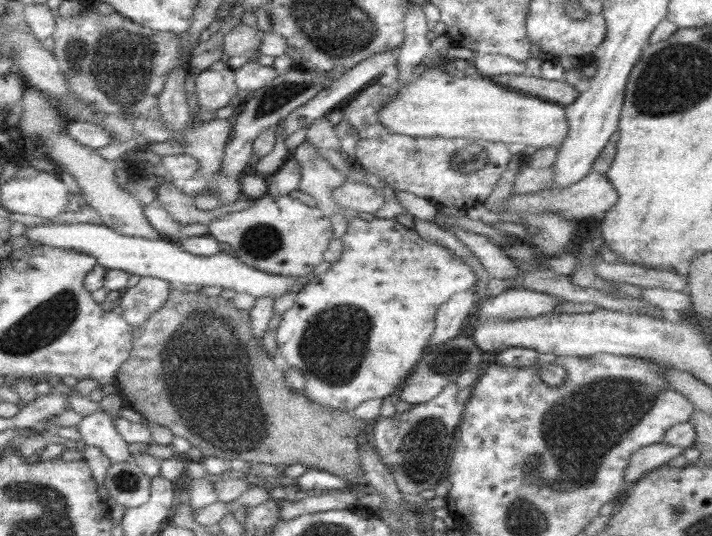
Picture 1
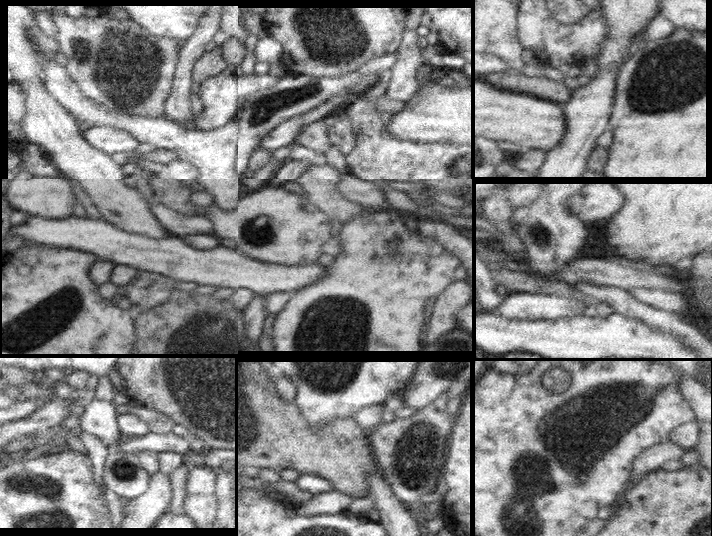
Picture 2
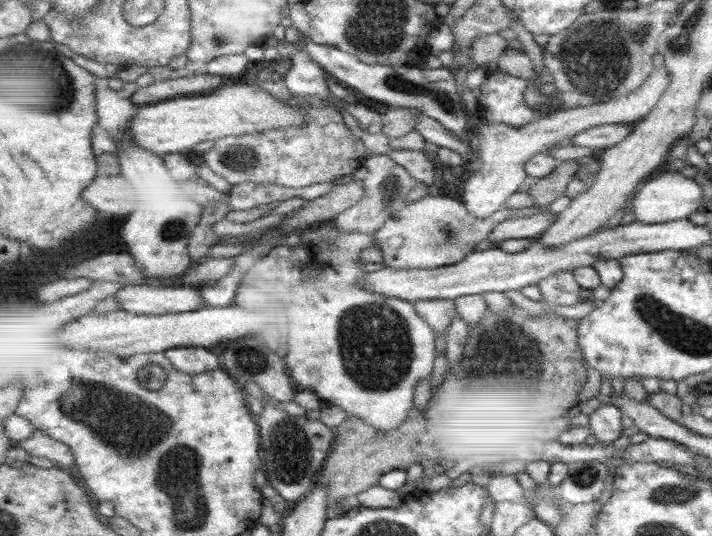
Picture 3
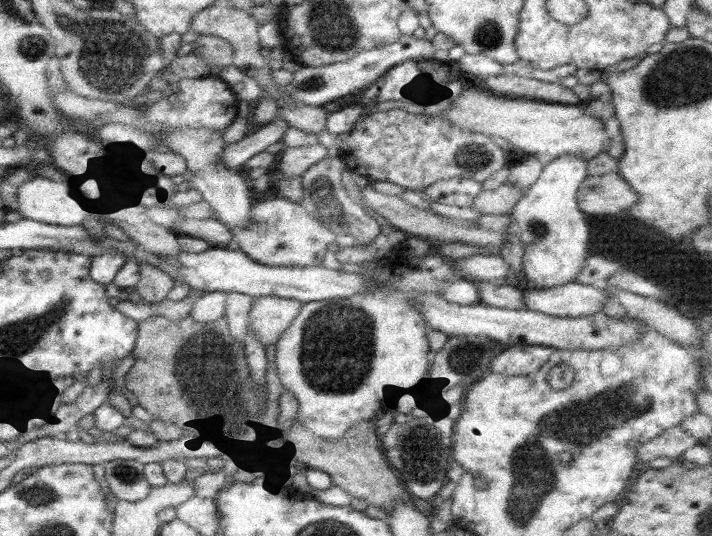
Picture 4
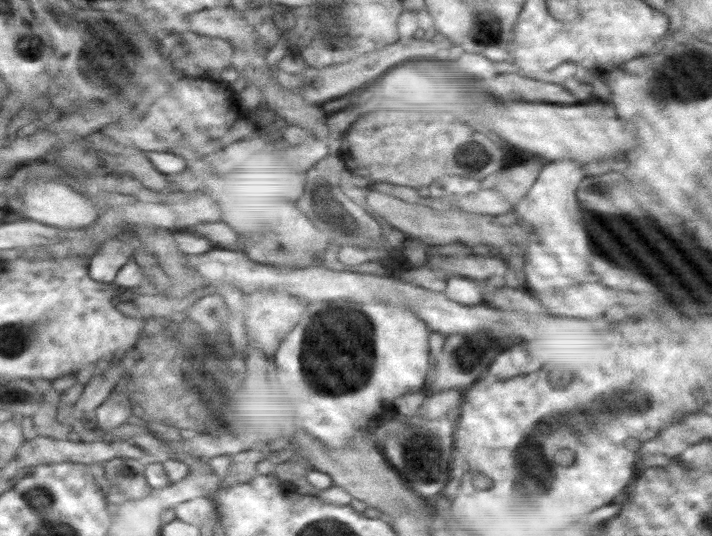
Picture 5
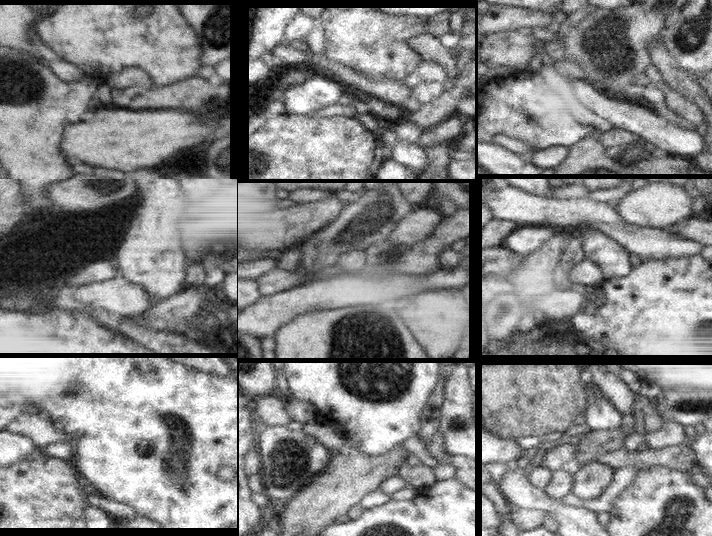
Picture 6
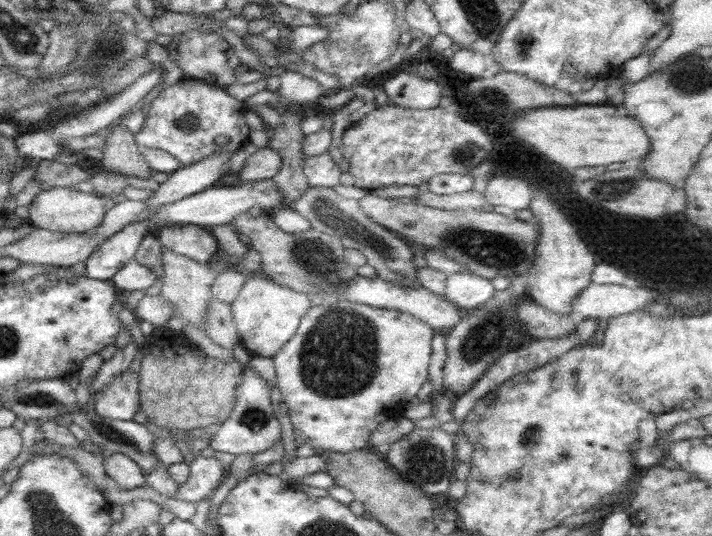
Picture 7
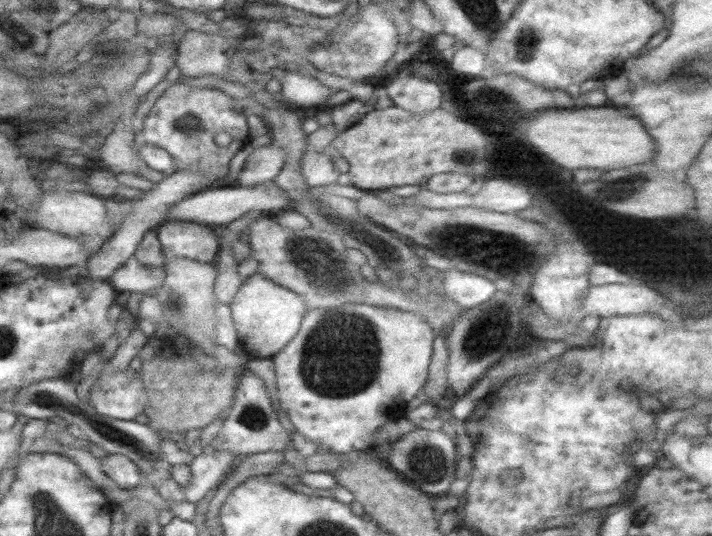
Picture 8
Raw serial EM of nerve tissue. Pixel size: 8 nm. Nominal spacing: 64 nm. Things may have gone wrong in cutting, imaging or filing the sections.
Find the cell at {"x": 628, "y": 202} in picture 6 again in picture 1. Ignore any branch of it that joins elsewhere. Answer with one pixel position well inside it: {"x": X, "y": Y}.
{"x": 33, "y": 193}

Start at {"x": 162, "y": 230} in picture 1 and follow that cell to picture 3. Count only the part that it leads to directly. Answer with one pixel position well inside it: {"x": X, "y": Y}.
{"x": 529, "y": 228}

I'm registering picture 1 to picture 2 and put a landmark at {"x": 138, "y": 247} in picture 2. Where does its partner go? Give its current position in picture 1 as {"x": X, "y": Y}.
{"x": 136, "y": 251}

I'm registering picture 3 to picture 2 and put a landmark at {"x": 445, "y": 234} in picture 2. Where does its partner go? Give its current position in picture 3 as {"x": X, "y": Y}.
{"x": 262, "y": 241}

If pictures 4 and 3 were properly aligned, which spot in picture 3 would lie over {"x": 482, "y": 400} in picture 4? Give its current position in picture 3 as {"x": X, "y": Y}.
{"x": 229, "y": 400}

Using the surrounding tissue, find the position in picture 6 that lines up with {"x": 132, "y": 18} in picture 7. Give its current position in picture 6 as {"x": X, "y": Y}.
{"x": 582, "y": 13}

